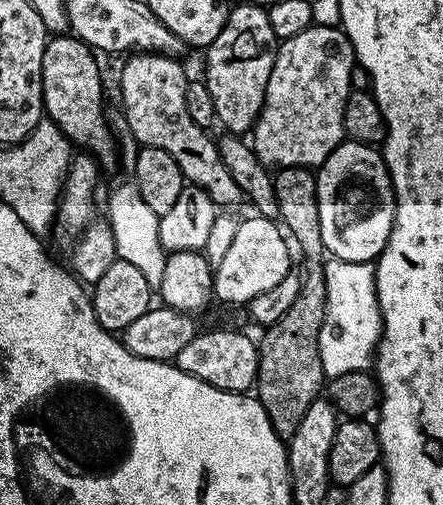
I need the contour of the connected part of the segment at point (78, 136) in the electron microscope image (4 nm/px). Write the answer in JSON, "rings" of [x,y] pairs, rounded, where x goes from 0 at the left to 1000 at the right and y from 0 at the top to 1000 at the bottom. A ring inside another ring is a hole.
{"rings":[[[120,71],[104,81],[93,137],[97,218],[167,291],[199,301],[230,331],[266,319],[260,275],[242,240],[242,208],[228,196],[221,109],[172,71]]]}

